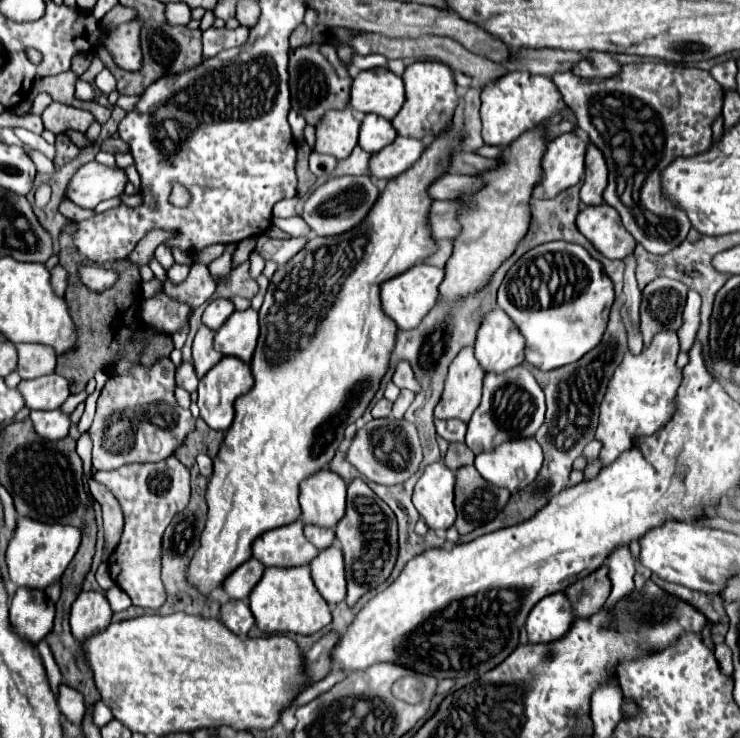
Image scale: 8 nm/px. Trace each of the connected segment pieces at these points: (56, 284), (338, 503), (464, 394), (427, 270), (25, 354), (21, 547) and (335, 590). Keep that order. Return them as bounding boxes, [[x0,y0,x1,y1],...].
[[52,263,66,297],[300,467,346,527],[436,347,484,421],[382,263,444,329],[18,343,56,379],[6,517,82,589],[310,545,346,603]]

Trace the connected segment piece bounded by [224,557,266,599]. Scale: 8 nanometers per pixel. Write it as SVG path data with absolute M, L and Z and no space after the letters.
M254 557L248 559L248 561L242 563L232 575L228 575L228 579L224 581L224 591L226 591L232 599L248 599L250 591L252 591L254 585L260 581L264 569L266 569L266 567L264 567L260 561L256 561Z

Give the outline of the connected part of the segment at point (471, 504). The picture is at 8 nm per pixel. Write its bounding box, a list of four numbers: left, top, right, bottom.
[454,467,510,535]

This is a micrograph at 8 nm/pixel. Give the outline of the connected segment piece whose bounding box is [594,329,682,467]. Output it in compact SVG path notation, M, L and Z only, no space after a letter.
M664 329L656 333L652 343L638 355L630 351L624 353L624 359L616 367L600 403L600 419L594 439L602 443L598 457L602 467L608 467L624 451L632 449L632 437L658 433L664 427L664 421L672 417L672 409L676 409L676 393L682 381L682 371L676 367L678 351L676 333L672 329Z

